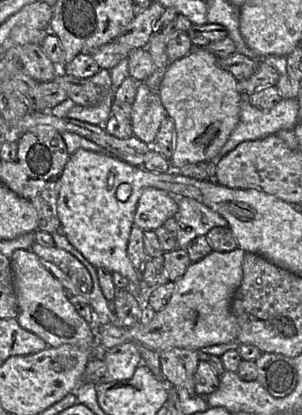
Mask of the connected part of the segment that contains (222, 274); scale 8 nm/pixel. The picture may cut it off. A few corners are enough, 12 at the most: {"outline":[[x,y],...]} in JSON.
{"outline":[[212,251],[149,324],[93,324],[107,350],[238,342],[246,252]]}

